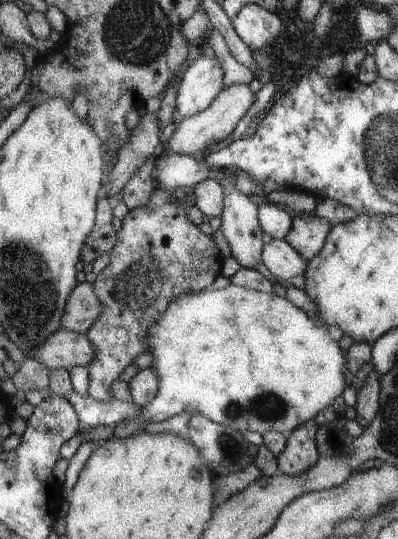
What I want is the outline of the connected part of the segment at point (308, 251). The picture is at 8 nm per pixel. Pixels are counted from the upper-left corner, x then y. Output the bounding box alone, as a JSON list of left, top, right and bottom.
[283,213,333,262]

